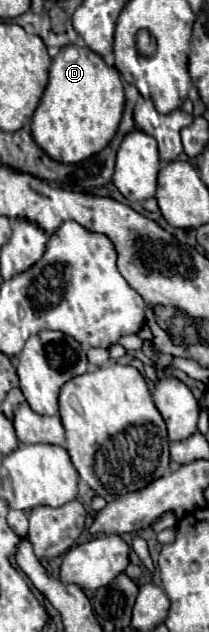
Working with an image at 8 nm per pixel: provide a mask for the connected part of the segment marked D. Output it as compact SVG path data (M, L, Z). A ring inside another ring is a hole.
M68 45L61 49L56 58L52 58L48 86L32 118L32 136L36 130L36 136L34 136L36 144L54 160L66 162L66 164L80 162L90 158L92 154L98 154L108 146L108 142L114 138L118 130L122 110L124 110L124 84L122 84L120 72L114 66L108 66L104 58L92 52L88 46Z

